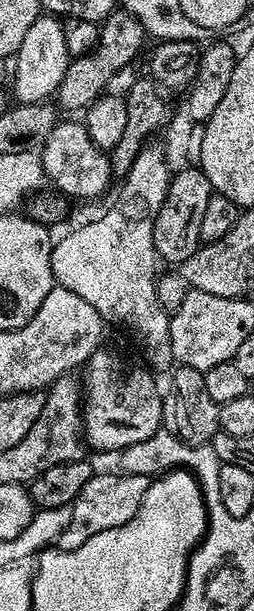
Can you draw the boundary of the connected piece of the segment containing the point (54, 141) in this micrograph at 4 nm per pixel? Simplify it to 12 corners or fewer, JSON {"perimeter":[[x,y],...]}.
{"perimeter":[[58,122],[40,148],[62,196],[97,199],[115,179],[84,122]]}

